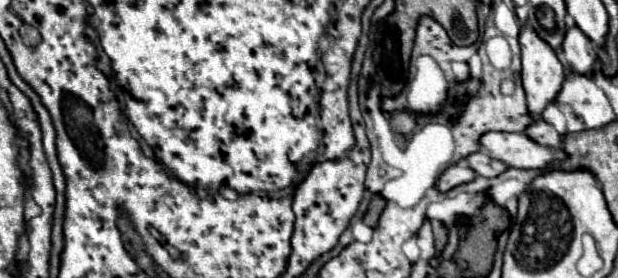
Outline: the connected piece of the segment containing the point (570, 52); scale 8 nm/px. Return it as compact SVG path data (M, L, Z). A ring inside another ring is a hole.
M571 26L563 40L565 58L575 74L593 74L597 62L597 50L593 48L591 40L577 28Z

